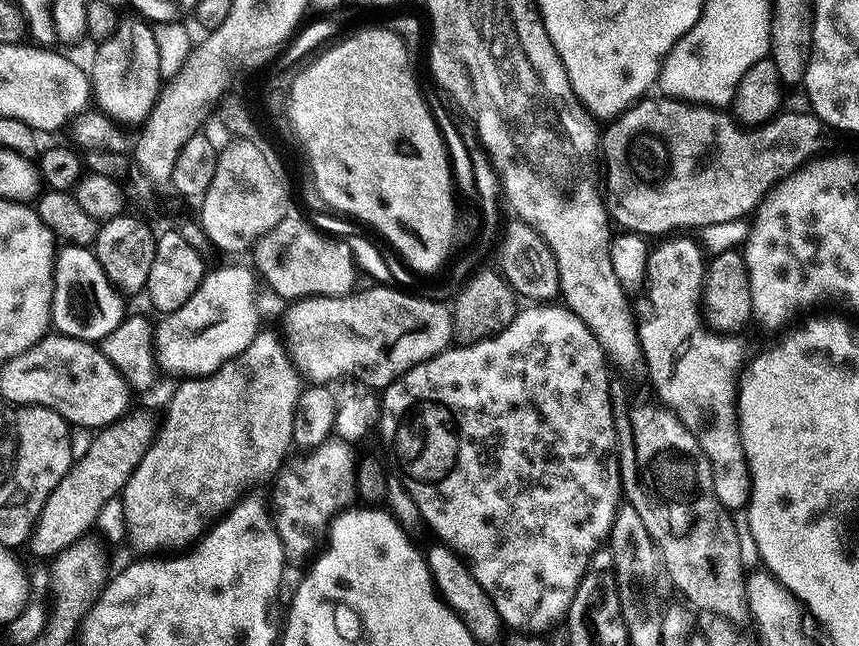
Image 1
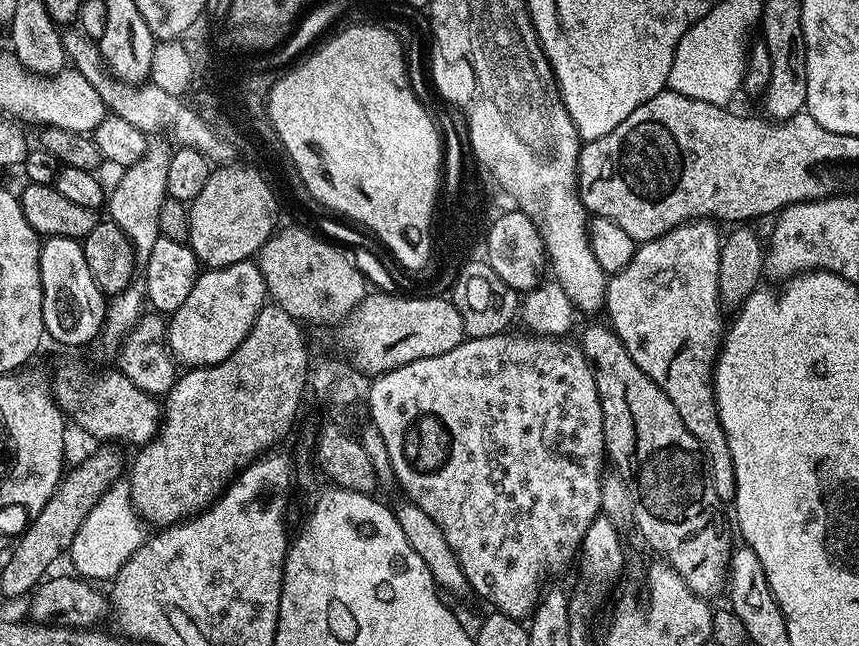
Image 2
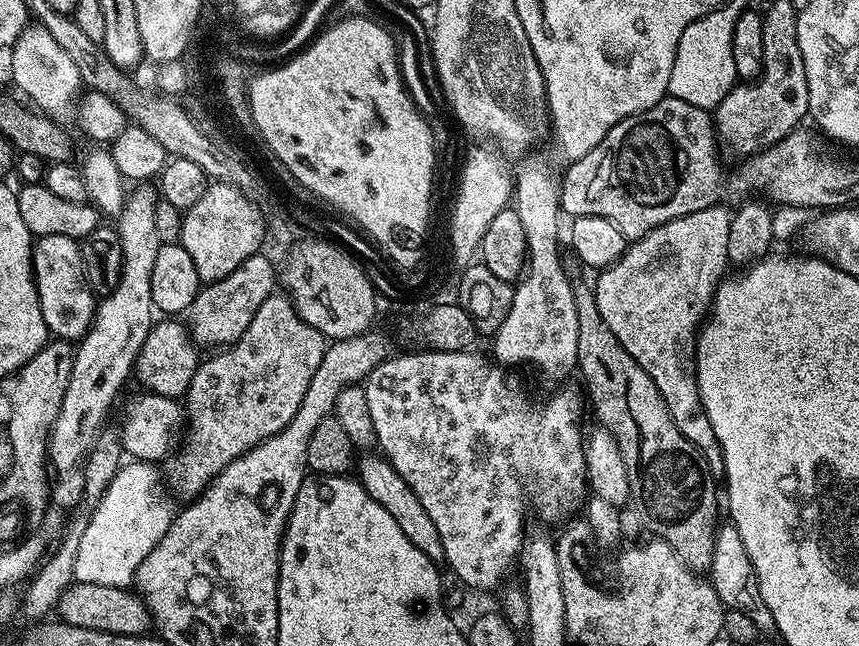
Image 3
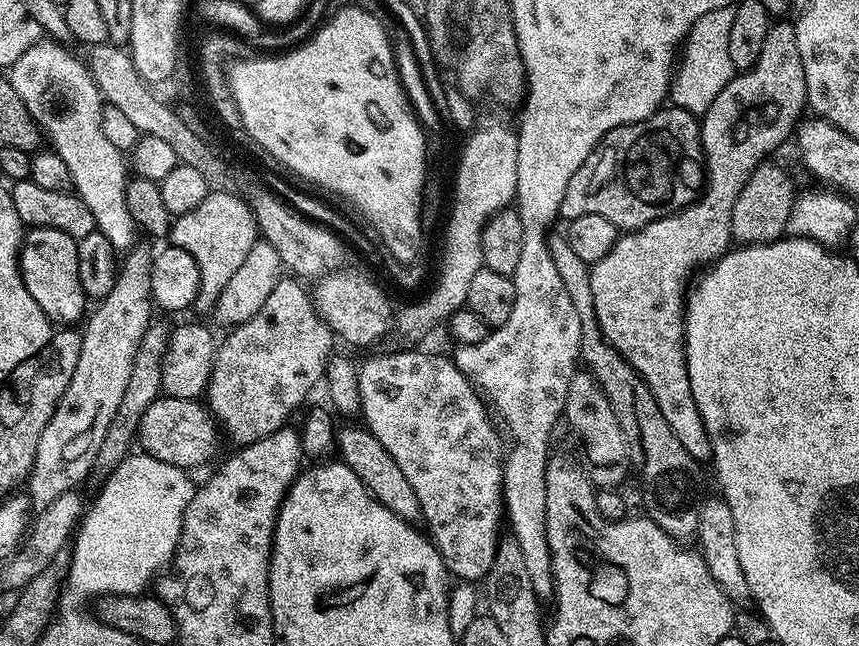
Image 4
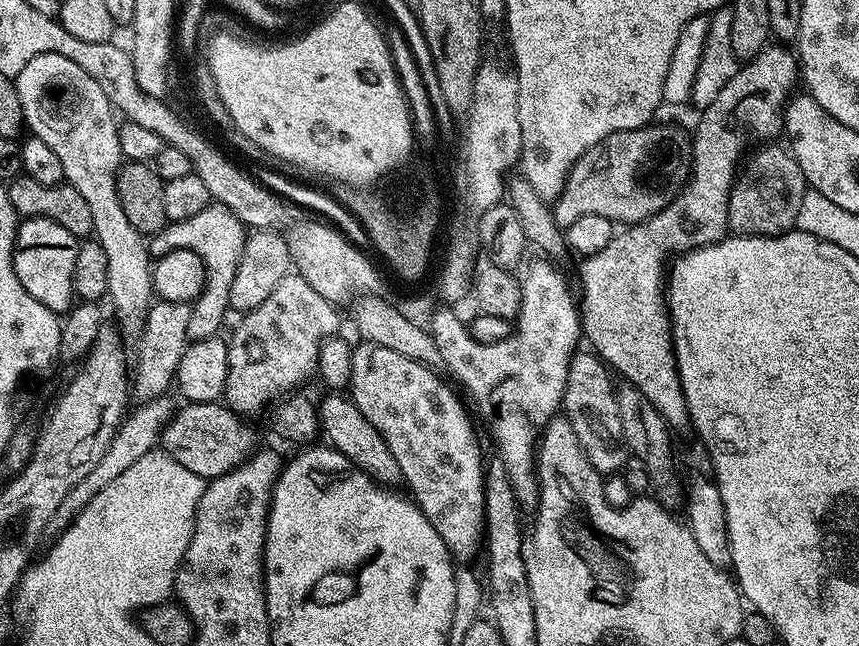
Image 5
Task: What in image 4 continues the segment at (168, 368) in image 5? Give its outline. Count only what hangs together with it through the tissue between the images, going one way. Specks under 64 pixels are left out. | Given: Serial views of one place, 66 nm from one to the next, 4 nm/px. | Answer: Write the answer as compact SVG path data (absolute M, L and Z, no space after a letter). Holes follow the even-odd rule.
M159 322L148 325L146 334L138 346L138 354L134 358L134 370L130 370L130 382L126 385L126 391L122 393L122 402L118 406L118 414L114 414L114 419L110 422L110 430L106 430L106 439L102 442L102 450L98 450L94 469L97 477L99 475L100 478L111 476L112 471L130 455L140 430L142 414L146 414L146 410L150 410L152 403L160 399L162 395L160 386L162 362L168 349L169 335L169 325L159 324Z

